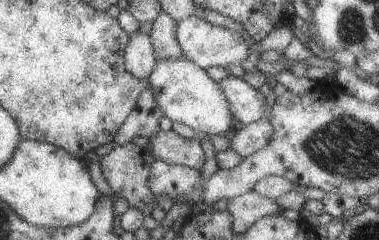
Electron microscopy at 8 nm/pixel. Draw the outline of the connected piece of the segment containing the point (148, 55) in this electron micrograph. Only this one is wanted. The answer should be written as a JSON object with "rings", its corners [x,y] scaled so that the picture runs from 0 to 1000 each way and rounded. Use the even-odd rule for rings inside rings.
{"rings":[[[361,125],[346,142],[330,217],[330,267],[335,288],[369,329],[391,329],[412,283],[409,192],[391,138]]]}

